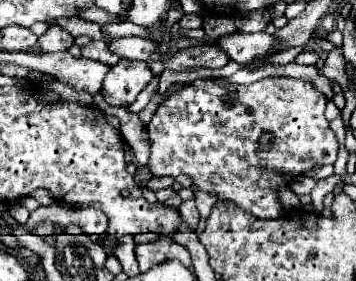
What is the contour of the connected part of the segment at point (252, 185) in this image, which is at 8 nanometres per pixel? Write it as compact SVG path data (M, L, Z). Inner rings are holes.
M273 77L273 79L263 79L263 81L257 81L257 83L251 83L251 85L235 85L235 83L229 83L229 81L223 81L223 79L197 79L189 85L185 85L181 91L167 95L163 99L163 103L157 107L155 117L149 121L149 125L147 125L147 135L149 135L149 143L151 143L149 169L151 169L153 177L187 175L187 177L193 179L193 187L197 187L197 189L201 189L209 195L215 195L219 201L231 201L237 207L255 215L257 219L279 219L285 213L285 207L279 201L279 189L287 187L295 177L303 175L305 171L317 169L317 167L327 165L327 163L335 163L335 159L337 159L337 147L339 145L337 145L335 133L329 129L329 121L325 119L325 101L327 101L325 95L319 93L317 89L313 89L311 83L307 83L303 79L293 79L293 77ZM263 131L275 133L275 137L277 137L275 145L271 145L271 149L267 149L267 151L261 151L257 147L257 139L261 137Z

